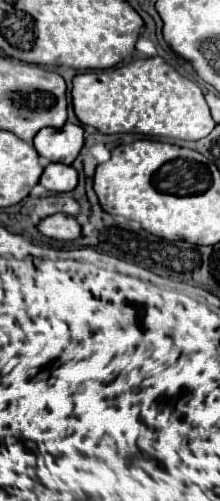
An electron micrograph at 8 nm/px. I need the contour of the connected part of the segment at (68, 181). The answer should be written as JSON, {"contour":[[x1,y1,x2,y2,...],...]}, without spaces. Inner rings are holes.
{"contour":[[50,163,42,177,40,183,52,191,52,193,64,193,64,191,72,191,78,185,78,173,72,165,64,165,64,163]]}

